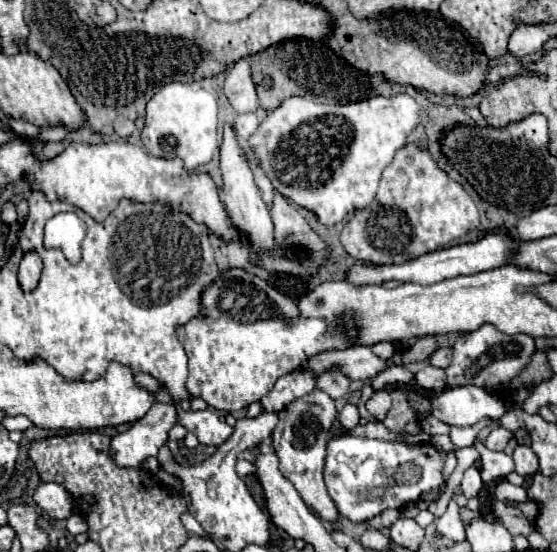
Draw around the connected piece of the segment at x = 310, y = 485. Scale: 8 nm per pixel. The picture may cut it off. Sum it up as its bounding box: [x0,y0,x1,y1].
[271,388,337,520]

